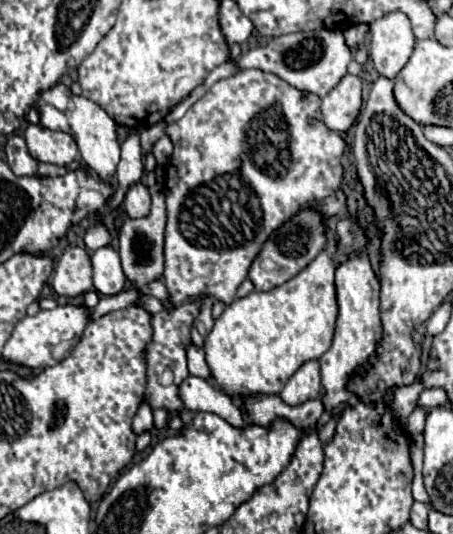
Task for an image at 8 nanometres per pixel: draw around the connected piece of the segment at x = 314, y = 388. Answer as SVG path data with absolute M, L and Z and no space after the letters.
M310 360L304 366L298 368L298 372L286 382L284 390L280 392L280 398L288 406L300 406L308 400L314 400L320 396L320 364L318 360Z

